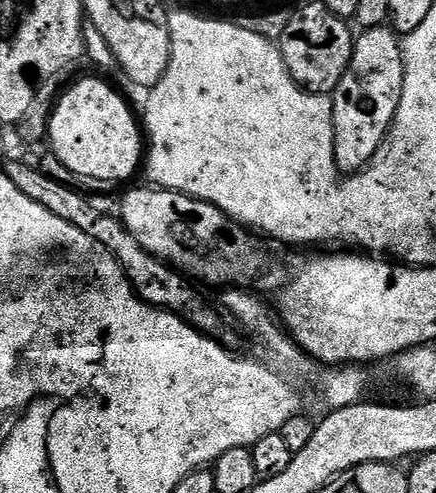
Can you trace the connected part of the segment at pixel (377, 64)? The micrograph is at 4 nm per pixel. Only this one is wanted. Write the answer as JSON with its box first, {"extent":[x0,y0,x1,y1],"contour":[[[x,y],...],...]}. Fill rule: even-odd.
{"extent":[333,26,403,173],"contour":[[[392,26],[364,29],[353,40],[353,56],[343,81],[333,90],[335,161],[342,173],[356,173],[371,162],[385,143],[403,97],[401,39]]]}

